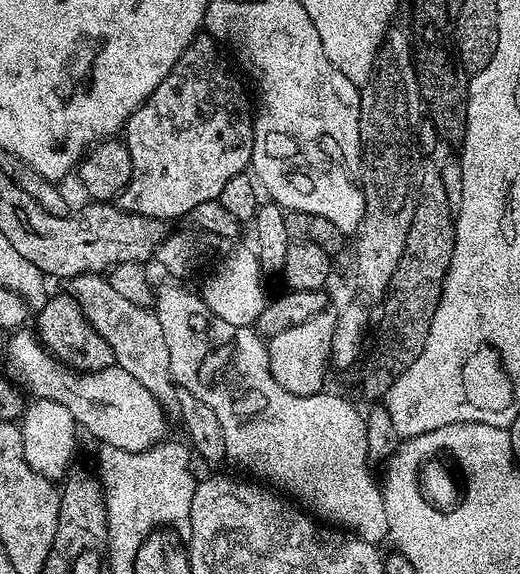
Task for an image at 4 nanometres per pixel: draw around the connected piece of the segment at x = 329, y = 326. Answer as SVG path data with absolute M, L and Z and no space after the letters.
M328 307L302 324L268 338L271 375L275 375L275 383L279 383L279 387L287 387L287 391L295 395L315 395L326 388L325 376L331 370L337 316L338 310Z

